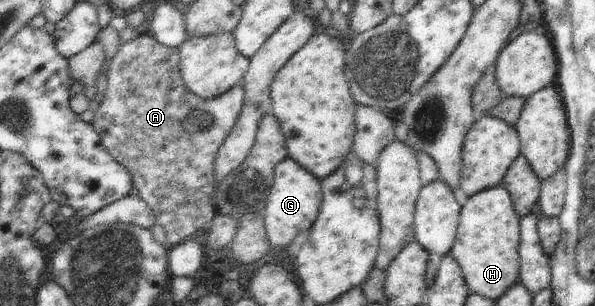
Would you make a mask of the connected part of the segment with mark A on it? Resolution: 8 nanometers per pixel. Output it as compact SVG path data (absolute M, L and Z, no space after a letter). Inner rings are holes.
M141 33L137 39L121 45L111 59L107 70L108 89L105 99L96 109L93 129L98 133L101 145L110 156L120 163L133 178L133 185L166 232L166 247L174 248L193 238L200 229L206 228L215 217L213 193L216 185L214 161L228 135L242 114L245 103L243 82L232 87L218 98L204 100L191 93L182 82L179 69L179 49L160 44L149 33Z

